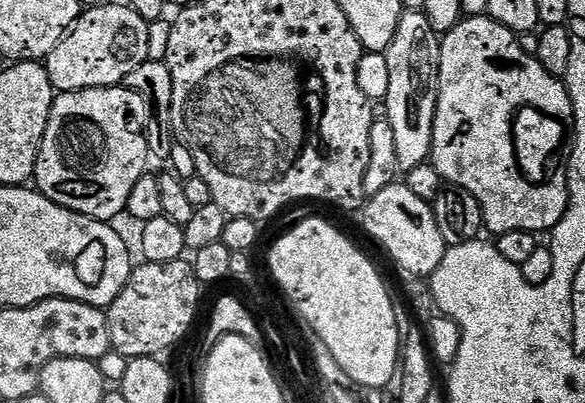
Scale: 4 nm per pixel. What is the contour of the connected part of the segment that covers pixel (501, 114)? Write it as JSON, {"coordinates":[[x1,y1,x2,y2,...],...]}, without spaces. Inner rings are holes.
{"coordinates":[[468,16,455,26,449,34,443,35,440,44,440,95,434,116,434,136,432,137,432,153,430,162,436,166,441,179,445,183,461,186,478,200,484,217,484,230,492,234,516,234,519,230,544,230,551,232,562,220,568,211,568,182,556,182,556,186,544,186,544,190,536,190,536,186,528,186,528,182,520,182,520,174,516,174,516,166,512,166,512,142,508,142,508,110,520,102,520,86,516,86,516,66,532,66,532,62,516,62,516,58,525,58,529,51,520,46,521,39,510,28,498,24,493,18,487,16]]}

